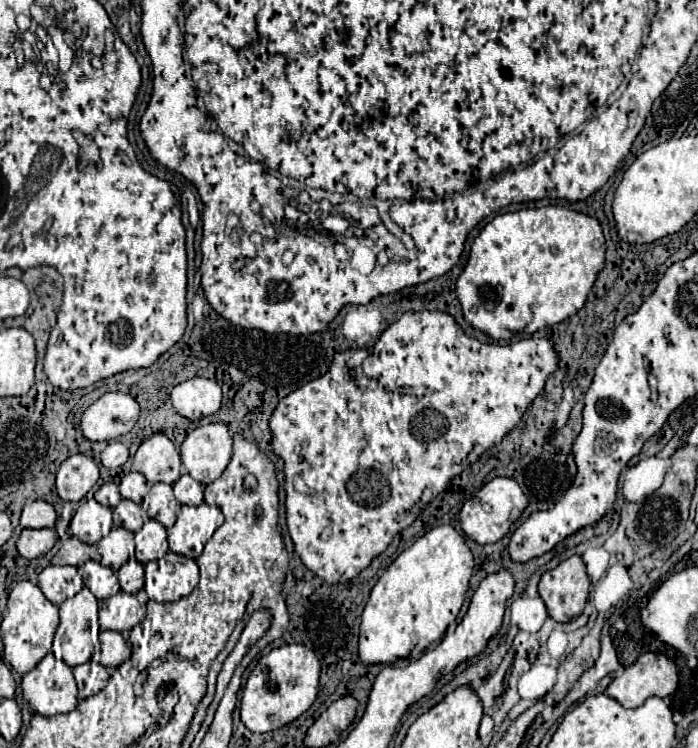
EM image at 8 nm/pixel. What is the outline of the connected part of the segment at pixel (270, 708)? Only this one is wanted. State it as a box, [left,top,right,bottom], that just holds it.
[241,644,321,732]

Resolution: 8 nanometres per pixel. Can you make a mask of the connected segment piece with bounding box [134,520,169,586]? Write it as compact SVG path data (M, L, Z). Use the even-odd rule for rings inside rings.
M147 520L139 532L134 533L135 541L135 560L143 564L143 586L144 586L144 568L147 562L159 560L169 552L167 546L167 534L165 526L157 520Z

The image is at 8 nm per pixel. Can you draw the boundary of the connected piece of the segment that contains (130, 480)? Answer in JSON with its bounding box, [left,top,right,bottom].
[119,472,149,502]

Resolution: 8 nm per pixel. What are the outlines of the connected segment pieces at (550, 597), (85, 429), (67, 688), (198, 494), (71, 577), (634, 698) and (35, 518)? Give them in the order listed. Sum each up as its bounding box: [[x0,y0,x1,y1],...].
[[539,556,591,622],[81,392,139,440],[21,652,77,716],[173,474,203,506],[39,566,83,604],[607,652,679,708],[21,500,55,528]]

